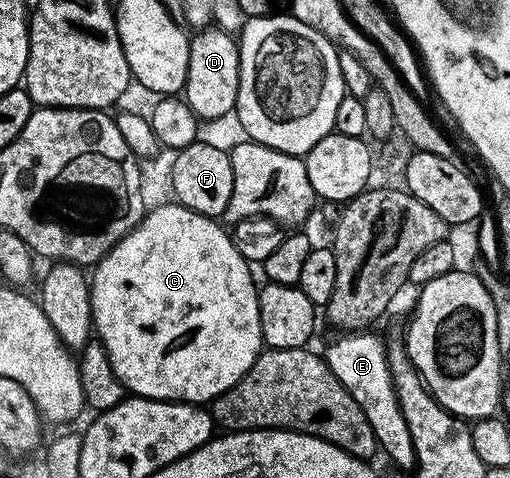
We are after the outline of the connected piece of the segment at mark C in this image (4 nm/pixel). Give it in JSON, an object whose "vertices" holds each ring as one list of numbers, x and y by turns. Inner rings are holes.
{"vertices":[[177,201,150,208,131,232,117,245,113,245,113,249,109,249,107,256,95,264,90,272,91,321,94,334,105,345,105,353,109,353,113,373,117,373,117,377,132,396,140,399,165,399,173,403,210,404,212,399,216,399,221,393,225,393,225,389,234,385,251,368,259,352,264,350,259,316,259,293,257,283,251,280,252,264,243,259,241,253,237,253,230,234,225,227,223,231,222,226,224,227,224,224,212,216,182,207]]}

